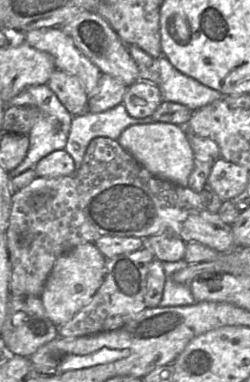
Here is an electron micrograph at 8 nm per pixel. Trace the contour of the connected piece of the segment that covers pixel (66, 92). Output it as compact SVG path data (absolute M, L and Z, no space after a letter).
M55 69L47 85L70 114L77 116L87 112L89 96L76 76Z

